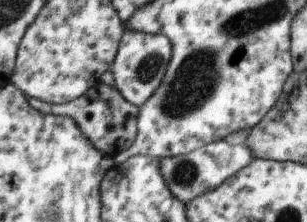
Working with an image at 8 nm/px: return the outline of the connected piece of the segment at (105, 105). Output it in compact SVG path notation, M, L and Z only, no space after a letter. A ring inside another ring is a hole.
M102 82L92 85L82 96L69 103L49 103L28 97L28 104L38 112L69 116L99 151L111 157L130 148L137 137L139 108L129 103L116 87L105 85Z

